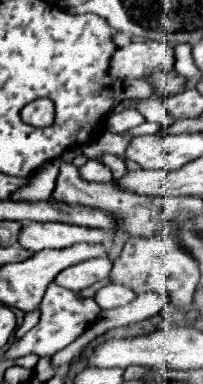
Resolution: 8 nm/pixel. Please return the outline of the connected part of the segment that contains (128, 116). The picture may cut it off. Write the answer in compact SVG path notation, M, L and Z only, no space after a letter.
M126 109L126 111L114 113L108 117L108 131L122 133L122 131L128 131L128 129L140 125L140 123L144 123L144 117L136 109Z

